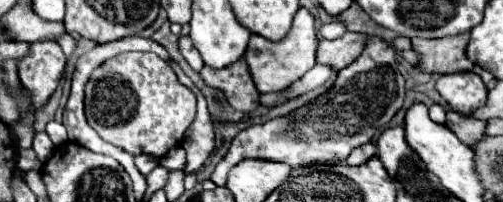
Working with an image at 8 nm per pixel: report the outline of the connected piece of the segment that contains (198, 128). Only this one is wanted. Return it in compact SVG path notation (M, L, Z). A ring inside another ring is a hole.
M171 65L177 75L179 75L179 81L183 85L187 85L195 95L197 95L197 117L193 121L193 125L187 129L187 135L185 135L185 145L183 149L187 151L187 167L185 171L187 173L193 173L197 171L205 161L207 157L211 155L213 147L215 147L215 131L213 131L213 125L211 125L211 119L209 119L209 109L207 109L207 101L205 97L201 95L199 89L195 89L193 81L177 67L177 65Z

